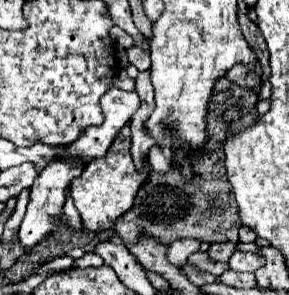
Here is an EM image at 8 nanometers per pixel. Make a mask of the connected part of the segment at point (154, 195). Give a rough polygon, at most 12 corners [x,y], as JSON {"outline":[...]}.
{"outline":[[221,161],[195,177],[153,173],[115,223],[125,243],[235,241],[239,209]]}

